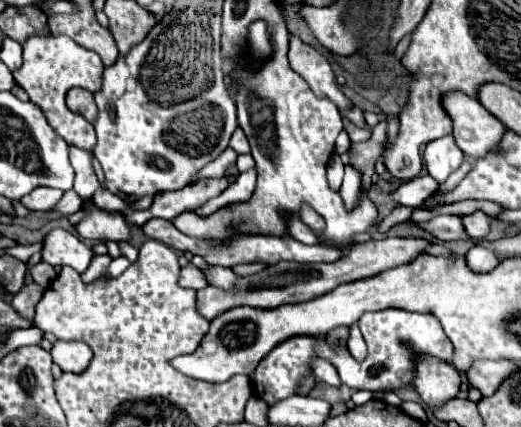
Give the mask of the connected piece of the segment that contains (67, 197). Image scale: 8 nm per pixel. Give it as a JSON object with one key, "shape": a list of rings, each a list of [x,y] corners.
{"shape":[[[67,191],[61,201],[53,207],[53,211],[61,213],[61,215],[71,215],[71,213],[77,213],[81,209],[81,199],[75,191]]]}

